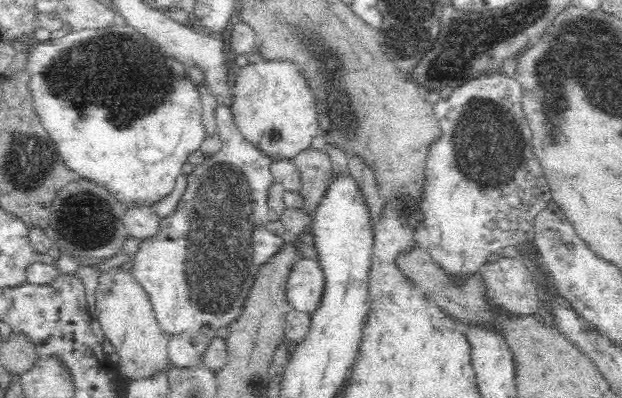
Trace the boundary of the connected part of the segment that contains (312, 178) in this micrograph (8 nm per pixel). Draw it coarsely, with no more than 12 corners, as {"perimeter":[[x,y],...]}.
{"perimeter":[[308,148],[300,171],[304,212],[313,212],[335,180],[330,152]]}

